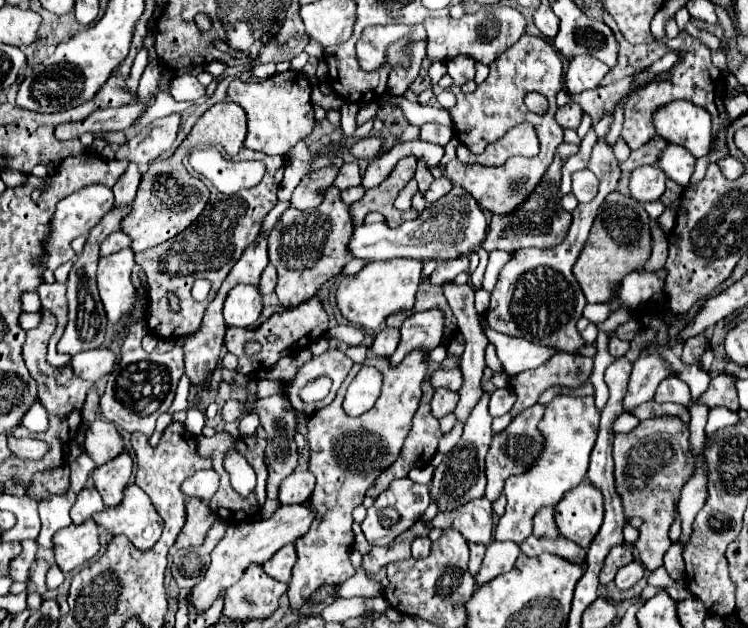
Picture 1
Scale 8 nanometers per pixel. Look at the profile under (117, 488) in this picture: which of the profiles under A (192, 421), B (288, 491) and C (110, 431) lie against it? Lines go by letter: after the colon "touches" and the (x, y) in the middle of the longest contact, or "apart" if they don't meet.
A: apart
B: apart
C: touches (111, 459)

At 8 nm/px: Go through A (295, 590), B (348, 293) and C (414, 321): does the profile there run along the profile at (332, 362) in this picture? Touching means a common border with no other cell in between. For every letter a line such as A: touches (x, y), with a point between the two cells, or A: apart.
A: touches (336, 392)
B: apart
C: apart

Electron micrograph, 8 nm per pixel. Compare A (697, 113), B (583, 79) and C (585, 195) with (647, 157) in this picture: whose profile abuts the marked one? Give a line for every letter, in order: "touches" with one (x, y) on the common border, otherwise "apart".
A: touches (661, 137)
B: apart
C: apart

